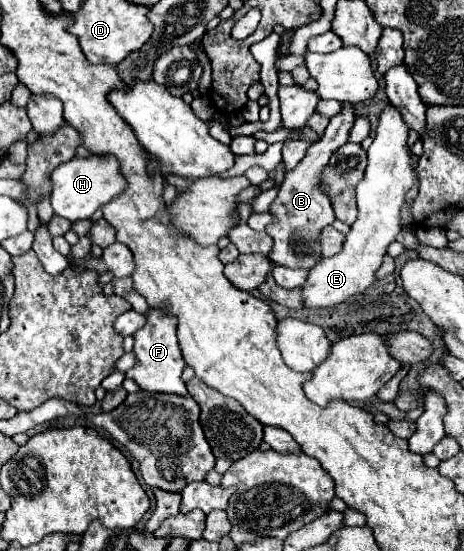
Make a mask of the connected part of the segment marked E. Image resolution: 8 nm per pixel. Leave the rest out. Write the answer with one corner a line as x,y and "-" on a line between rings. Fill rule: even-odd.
387,106
375,130
373,144
367,150
369,162
363,180
357,184
357,206
359,216
345,238
343,250
331,258
323,258
315,268
309,270
309,278
301,288
305,308
333,308
353,296
363,294
375,282
375,270
383,264
387,246
401,232
401,206
405,204
405,194
415,184
415,170
411,152
407,148
407,124
399,114
399,108

